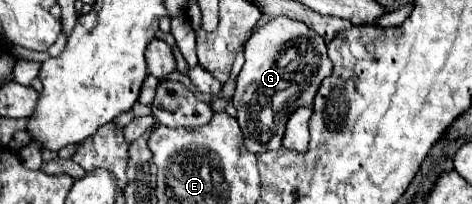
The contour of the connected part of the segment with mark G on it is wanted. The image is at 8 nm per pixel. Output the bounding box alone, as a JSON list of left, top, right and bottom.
[233,17,331,153]

